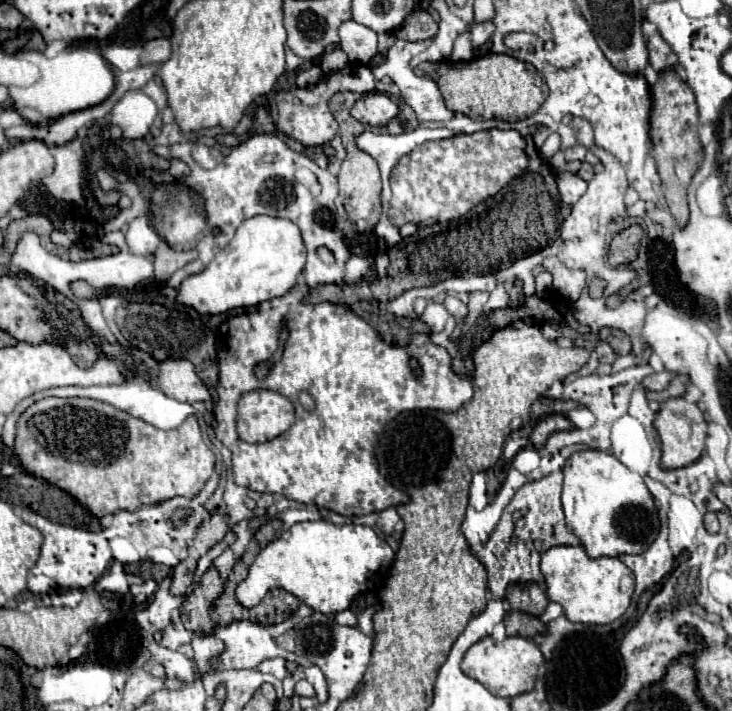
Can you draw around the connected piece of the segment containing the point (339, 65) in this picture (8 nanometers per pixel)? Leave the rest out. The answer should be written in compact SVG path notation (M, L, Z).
M334 48L330 52L326 52L320 60L320 68L324 74L330 74L330 72L338 72L342 70L344 66L348 64L348 56L340 50L340 48Z

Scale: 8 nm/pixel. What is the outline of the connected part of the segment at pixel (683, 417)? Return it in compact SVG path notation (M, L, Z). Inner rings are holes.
M670 398L662 402L658 416L654 420L654 428L662 442L662 458L660 466L664 470L676 470L684 468L692 462L696 462L704 452L704 440L706 440L706 418L698 404L690 404L684 398Z

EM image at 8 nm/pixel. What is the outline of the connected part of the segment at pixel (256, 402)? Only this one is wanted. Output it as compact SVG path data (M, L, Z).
M252 390L240 398L238 434L244 442L266 442L294 424L292 402L274 390Z

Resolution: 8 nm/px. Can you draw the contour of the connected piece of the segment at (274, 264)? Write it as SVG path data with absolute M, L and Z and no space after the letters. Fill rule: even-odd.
M254 216L242 222L218 256L198 274L190 274L178 288L176 302L194 306L198 314L224 314L232 308L258 306L286 294L306 264L306 248L298 226L284 218Z

